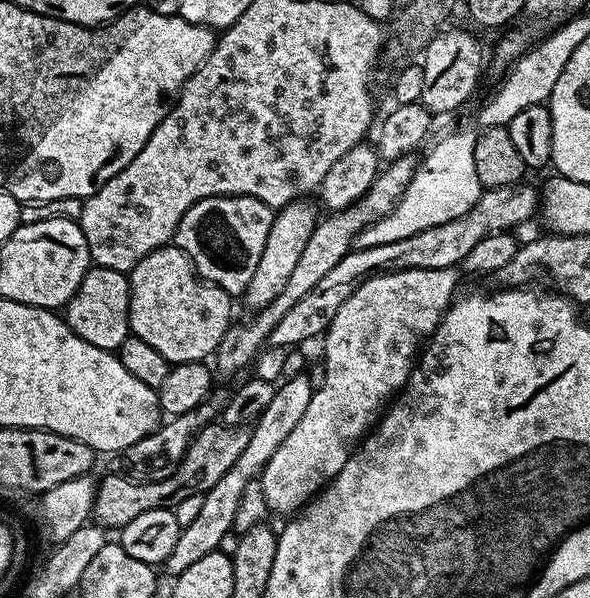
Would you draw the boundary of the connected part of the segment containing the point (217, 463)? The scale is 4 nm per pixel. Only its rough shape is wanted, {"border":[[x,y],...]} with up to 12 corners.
{"border":[[250,424],[200,429],[160,482],[101,477],[93,519],[120,530],[203,495],[244,454]]}

